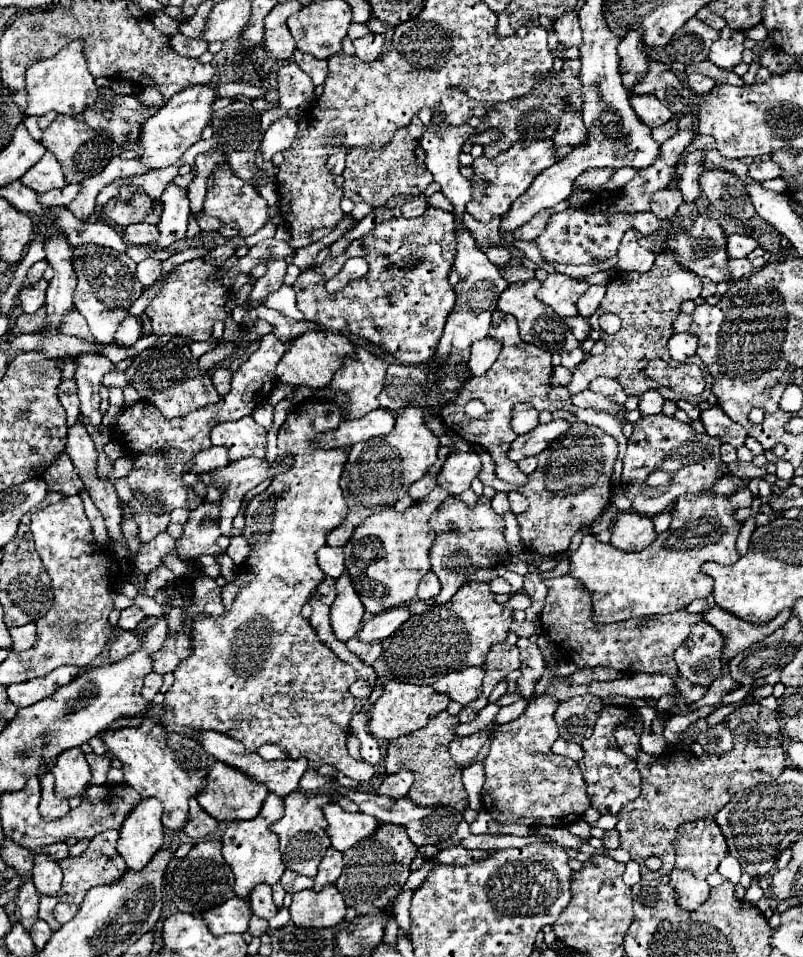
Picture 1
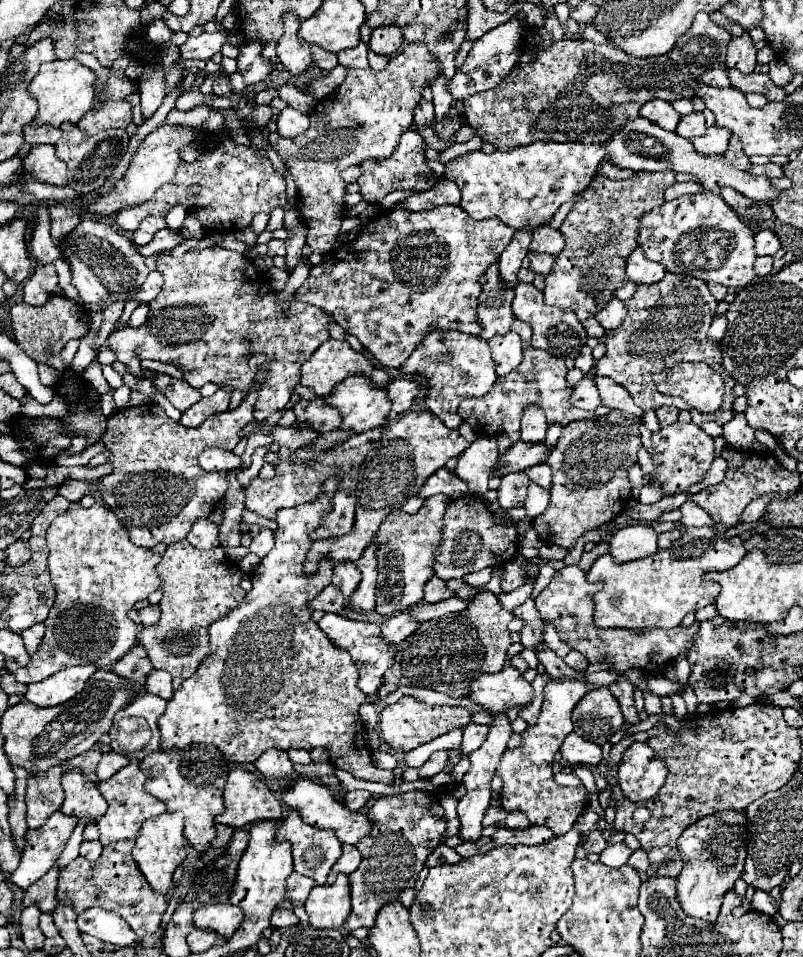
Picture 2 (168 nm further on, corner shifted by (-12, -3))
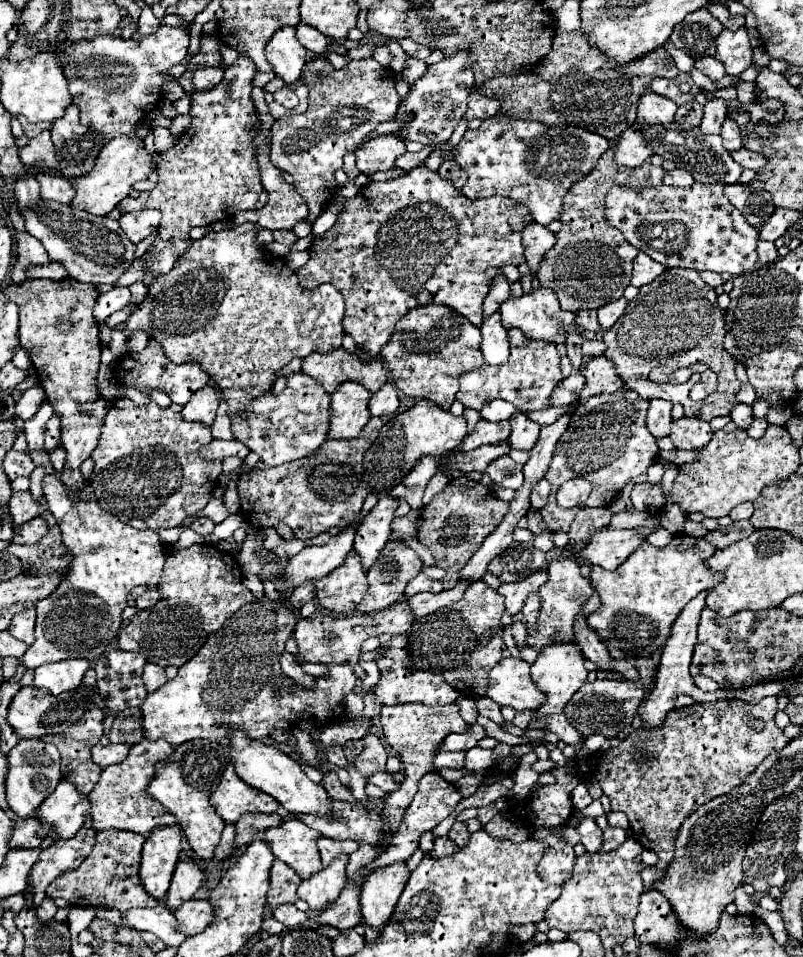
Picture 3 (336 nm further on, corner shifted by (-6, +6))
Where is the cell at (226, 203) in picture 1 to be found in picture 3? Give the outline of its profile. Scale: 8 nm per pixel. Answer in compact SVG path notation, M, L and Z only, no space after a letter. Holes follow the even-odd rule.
M239 55L233 65L227 67L225 79L211 91L199 91L191 95L191 131L185 131L179 139L173 151L161 153L155 157L159 183L151 191L143 191L139 197L127 197L123 199L117 209L119 213L131 213L141 209L159 209L163 213L161 225L159 225L159 239L149 249L147 257L147 277L143 279L147 285L151 283L153 273L165 273L173 267L175 259L185 251L185 243L189 243L189 231L193 227L205 227L211 221L225 221L235 215L235 211L247 211L255 209L259 195L263 191L259 175L257 175L257 163L253 159L253 147L249 147L249 119L253 119L253 101L251 101L251 81L257 73L257 67L253 61L245 55Z

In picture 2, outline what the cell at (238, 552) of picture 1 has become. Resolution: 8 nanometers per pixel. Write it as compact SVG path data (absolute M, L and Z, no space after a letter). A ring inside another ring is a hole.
M261 526L259 534L253 538L249 550L251 550L253 554L257 554L259 558L263 558L263 556L267 556L267 552L271 552L273 544L275 544L275 540L273 540L273 530Z

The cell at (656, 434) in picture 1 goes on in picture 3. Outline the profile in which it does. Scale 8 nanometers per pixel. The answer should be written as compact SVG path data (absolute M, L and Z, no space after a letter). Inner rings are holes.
M681 417L673 421L673 429L669 439L677 449L701 449L703 445L709 443L713 431L707 421L697 419L697 417Z

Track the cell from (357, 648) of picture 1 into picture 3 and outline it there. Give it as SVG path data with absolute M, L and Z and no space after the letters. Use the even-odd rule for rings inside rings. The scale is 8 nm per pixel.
M461 583L461 587L453 587L453 589L441 591L441 593L419 593L419 595L409 597L407 603L409 603L411 611L415 613L413 617L421 619L421 617L425 617L425 615L449 605L449 603L459 601L463 597L465 589L467 589L467 583Z

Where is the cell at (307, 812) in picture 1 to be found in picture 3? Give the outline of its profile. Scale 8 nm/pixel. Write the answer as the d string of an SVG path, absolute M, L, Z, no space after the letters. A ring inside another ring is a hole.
M289 815L281 825L265 831L273 855L293 867L301 879L309 879L323 869L317 849L319 837L319 831L307 827L295 815Z

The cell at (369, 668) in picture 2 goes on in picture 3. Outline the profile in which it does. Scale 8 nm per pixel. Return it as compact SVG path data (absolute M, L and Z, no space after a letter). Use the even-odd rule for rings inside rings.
M399 603L397 607L389 607L385 611L375 611L373 615L351 615L351 617L319 615L309 619L299 619L295 627L295 639L297 639L299 653L305 661L311 661L311 663L345 663L347 661L351 663L355 675L363 679L365 671L359 665L359 653L361 653L363 641L369 637L381 637L383 633L391 633L391 635L407 633L413 621L415 619L407 603Z

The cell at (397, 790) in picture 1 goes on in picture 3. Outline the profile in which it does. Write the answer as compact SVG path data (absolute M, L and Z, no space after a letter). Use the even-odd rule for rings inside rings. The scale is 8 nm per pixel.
M475 723L465 733L451 733L449 739L445 739L439 745L439 753L447 753L447 751L467 751L467 749L475 747L477 741L483 739L483 737L485 737L485 729Z

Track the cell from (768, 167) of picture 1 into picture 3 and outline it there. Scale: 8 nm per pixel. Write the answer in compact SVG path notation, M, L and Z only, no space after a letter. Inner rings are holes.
M739 149L735 153L731 153L733 159L743 167L743 169L761 169L765 167L769 161L761 155L761 153L755 153L755 151L749 151L749 149Z

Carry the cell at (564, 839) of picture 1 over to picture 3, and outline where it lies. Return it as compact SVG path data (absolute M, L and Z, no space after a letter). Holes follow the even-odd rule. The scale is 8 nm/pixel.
M437 837L437 847L433 849L433 857L447 857L447 855L453 855L455 851L459 851L461 847L455 843L455 841L451 841L449 837Z

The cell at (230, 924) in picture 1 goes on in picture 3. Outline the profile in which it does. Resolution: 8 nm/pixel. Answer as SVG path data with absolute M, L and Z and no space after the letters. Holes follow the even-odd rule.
M189 899L175 911L175 917L185 935L197 935L213 921L213 913L215 907L209 901Z

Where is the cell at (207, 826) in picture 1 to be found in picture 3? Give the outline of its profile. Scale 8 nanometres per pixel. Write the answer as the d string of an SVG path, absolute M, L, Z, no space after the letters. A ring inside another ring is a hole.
M227 823L223 829L223 835L221 835L221 841L215 847L215 857L227 859L233 853L233 841L235 841L235 827L231 823Z

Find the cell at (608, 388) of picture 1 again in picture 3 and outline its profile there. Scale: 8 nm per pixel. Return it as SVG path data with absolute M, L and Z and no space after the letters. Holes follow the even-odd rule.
M603 355L593 357L587 367L583 369L583 375L587 379L585 389L581 391L579 401L587 401L593 395L601 395L601 393L613 393L623 389L623 383L619 379L619 375L615 373L613 363L609 363Z

